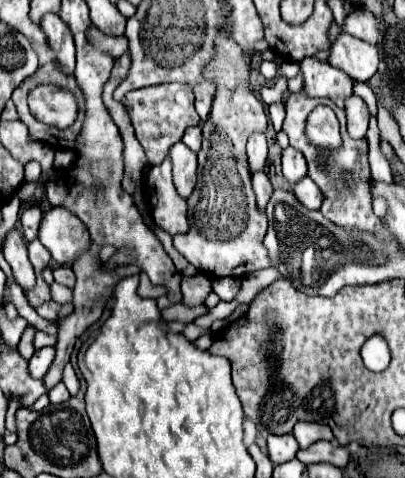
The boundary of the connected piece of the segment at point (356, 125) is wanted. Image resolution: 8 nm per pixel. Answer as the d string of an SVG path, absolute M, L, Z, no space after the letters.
M349 96L347 104L345 104L345 112L347 112L347 132L351 138L359 140L365 138L367 126L369 126L369 110L367 104L359 98L359 96Z

